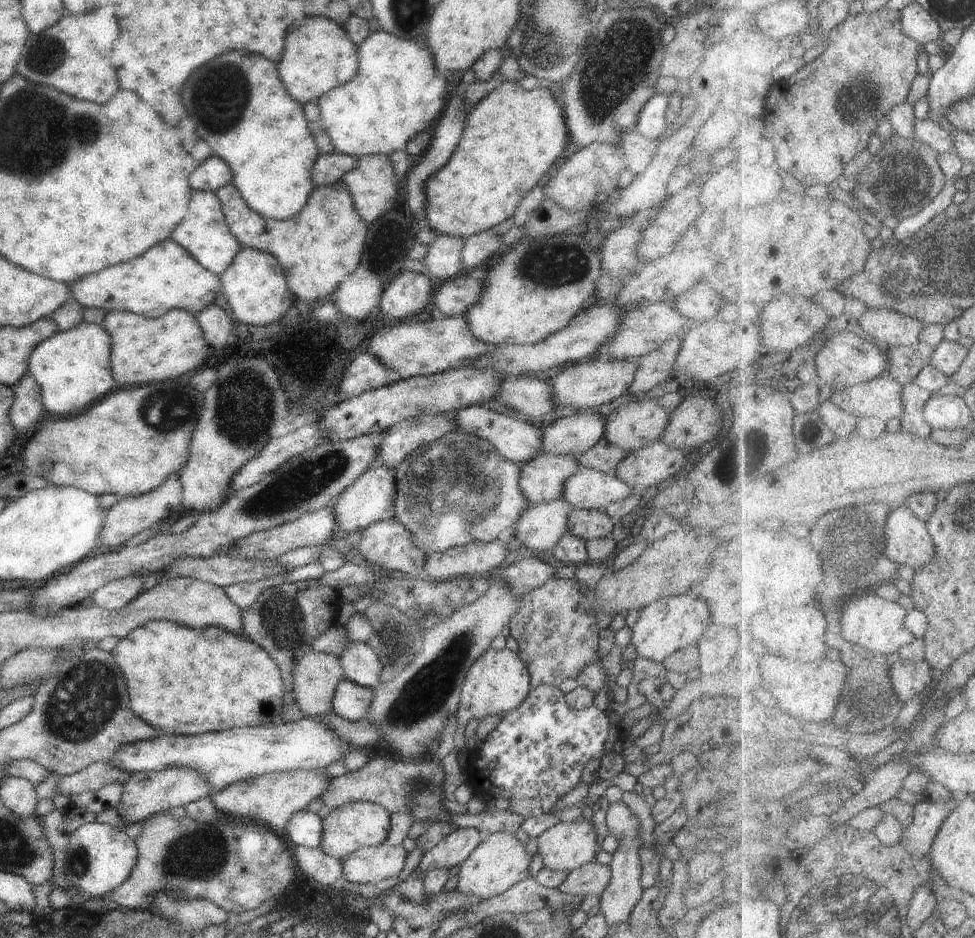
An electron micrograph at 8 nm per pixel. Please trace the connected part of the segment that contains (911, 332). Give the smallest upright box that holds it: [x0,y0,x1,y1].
[858,309,926,348]

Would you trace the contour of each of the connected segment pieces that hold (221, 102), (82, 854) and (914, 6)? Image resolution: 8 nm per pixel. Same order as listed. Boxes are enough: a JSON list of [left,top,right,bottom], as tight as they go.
[[180,52,324,220],[63,821,138,896],[903,1,946,44]]

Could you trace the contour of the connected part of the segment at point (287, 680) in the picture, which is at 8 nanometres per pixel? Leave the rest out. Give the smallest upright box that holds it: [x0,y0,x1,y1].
[241,580,342,691]

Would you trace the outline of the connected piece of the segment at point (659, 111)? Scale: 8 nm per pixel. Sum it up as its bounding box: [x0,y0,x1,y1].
[636,94,668,140]

